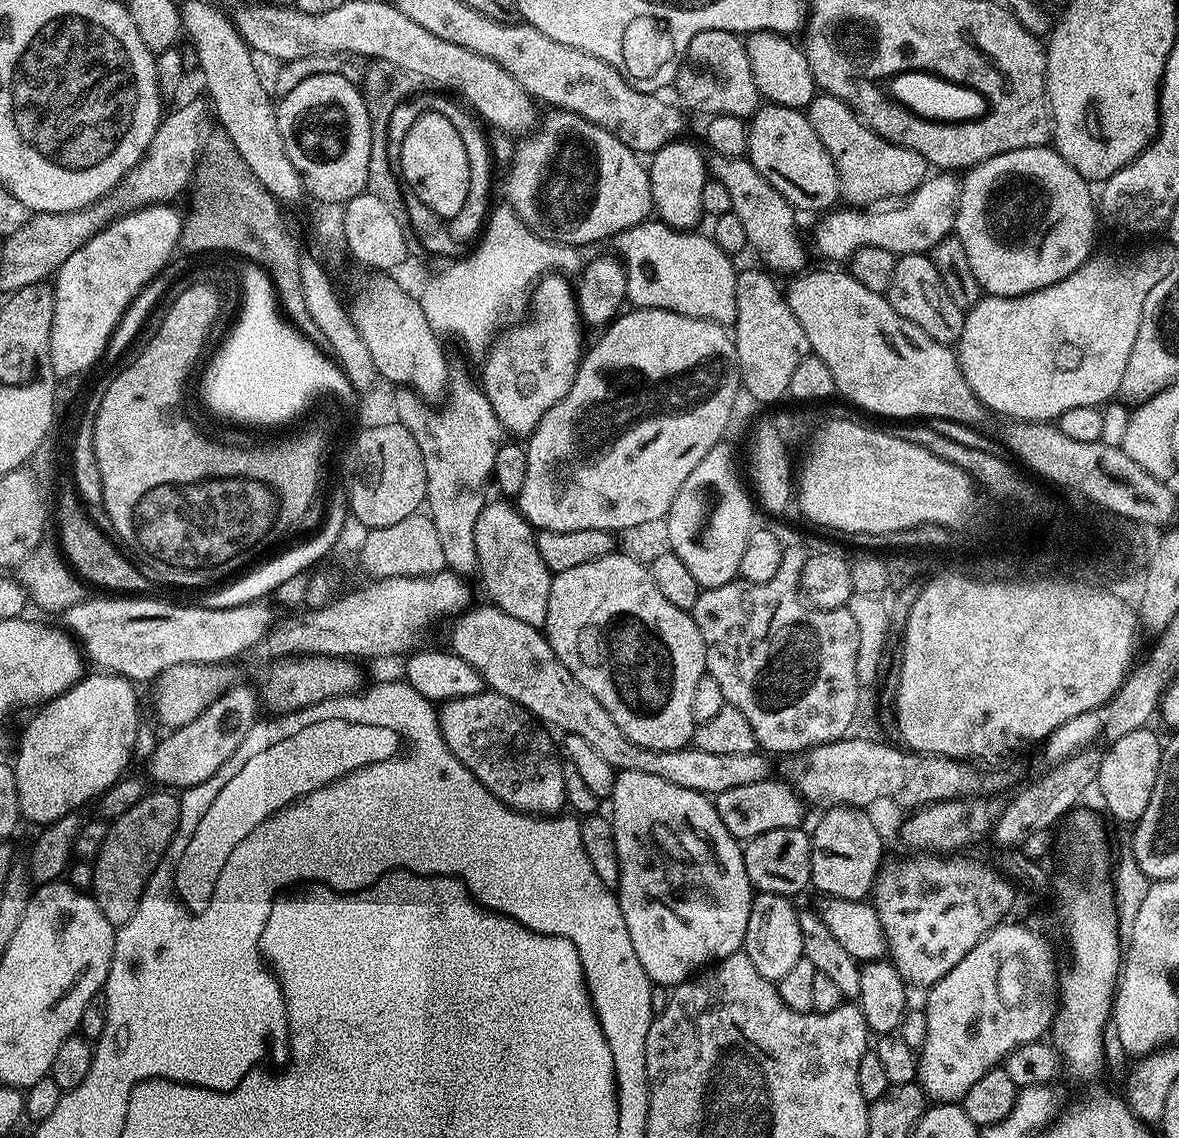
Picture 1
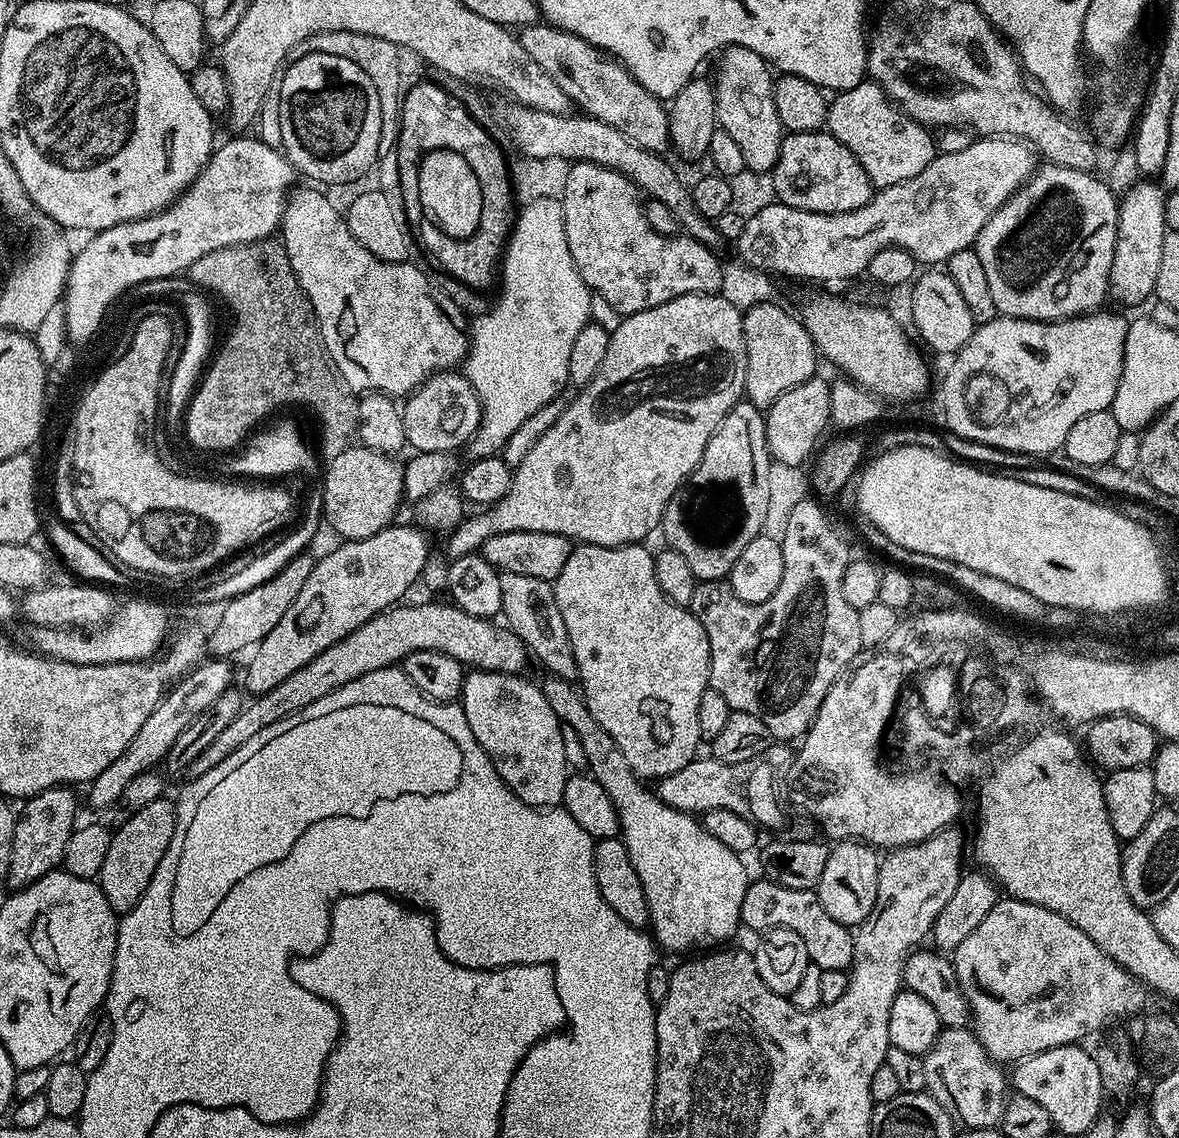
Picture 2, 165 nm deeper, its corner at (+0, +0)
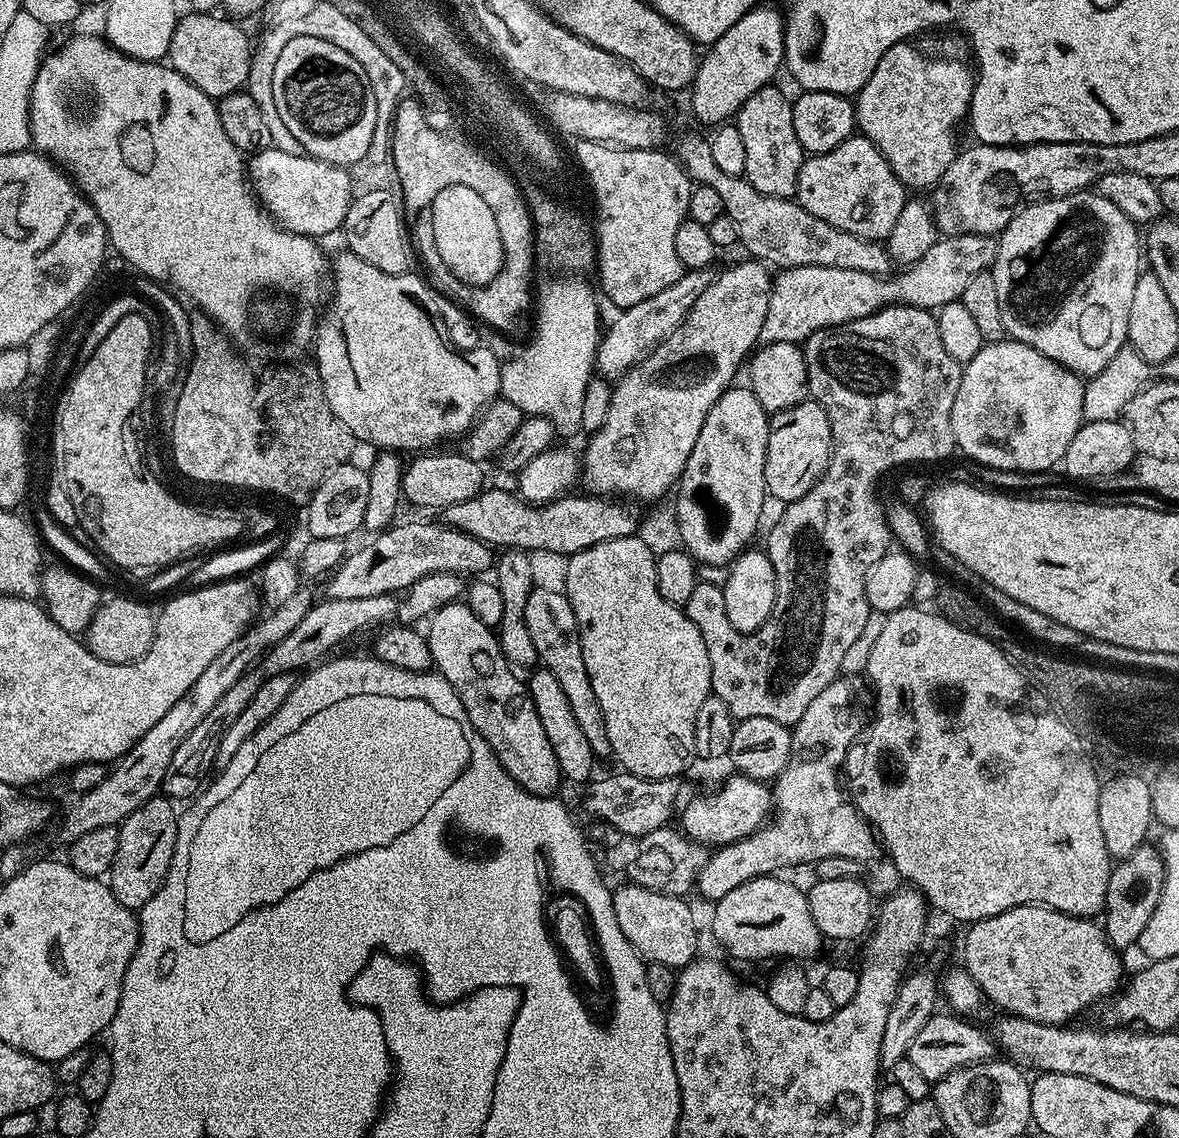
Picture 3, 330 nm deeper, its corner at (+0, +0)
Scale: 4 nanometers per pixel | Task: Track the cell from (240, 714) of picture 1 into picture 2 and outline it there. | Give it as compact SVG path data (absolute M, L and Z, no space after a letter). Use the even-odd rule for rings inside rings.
M393 522L365 540L344 542L334 554L315 561L293 605L251 653L248 688L253 697L274 690L278 682L286 682L294 670L302 670L302 666L322 654L322 650L334 646L334 642L346 638L379 612L387 612L405 599L403 596L411 590L412 583L421 579L430 549L419 527L400 523Z

